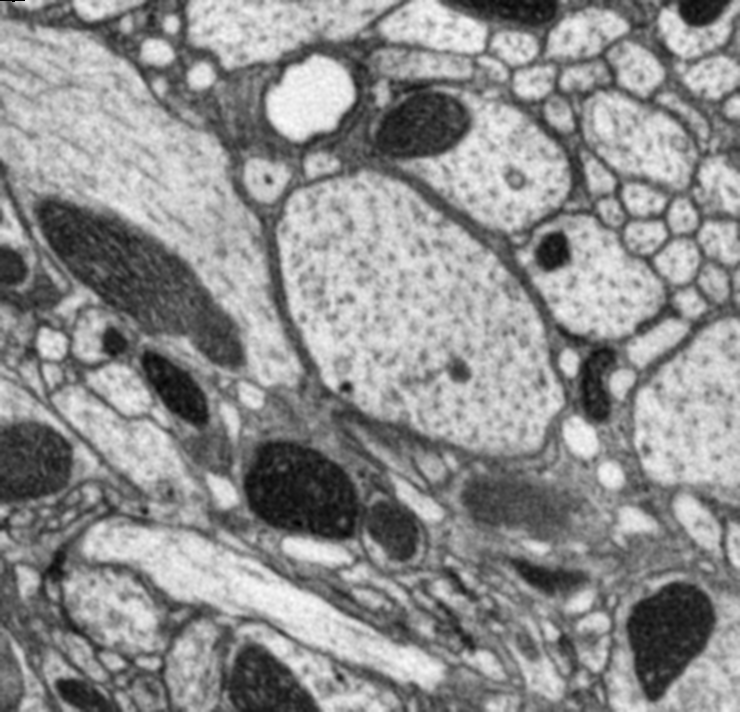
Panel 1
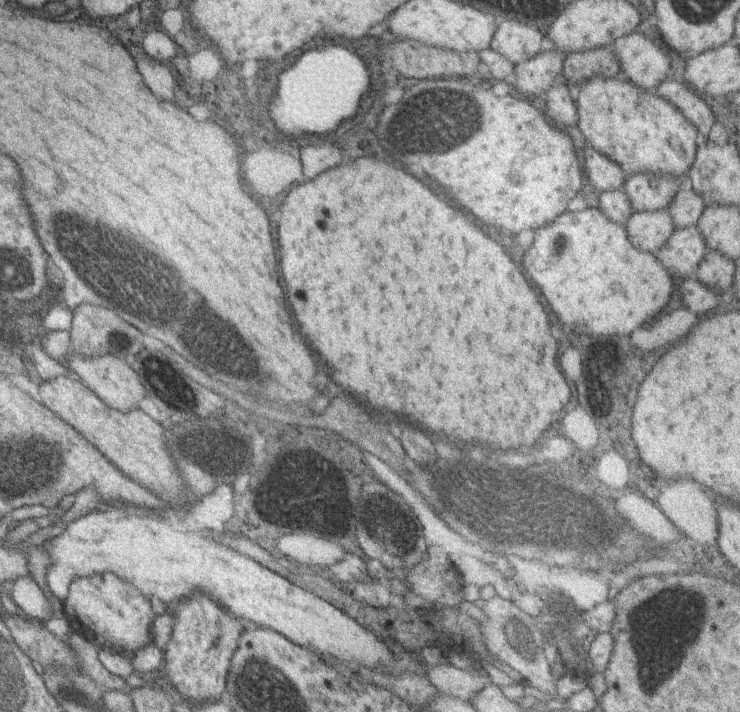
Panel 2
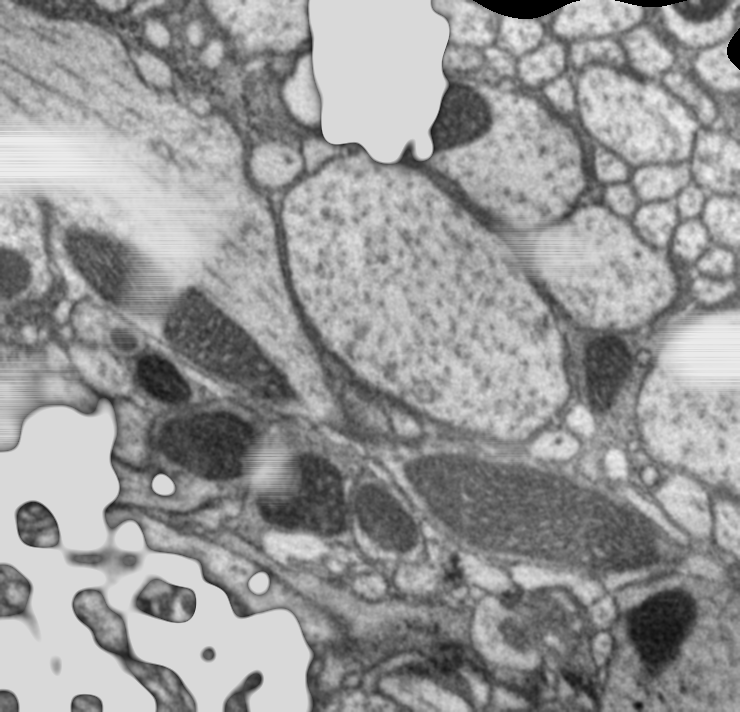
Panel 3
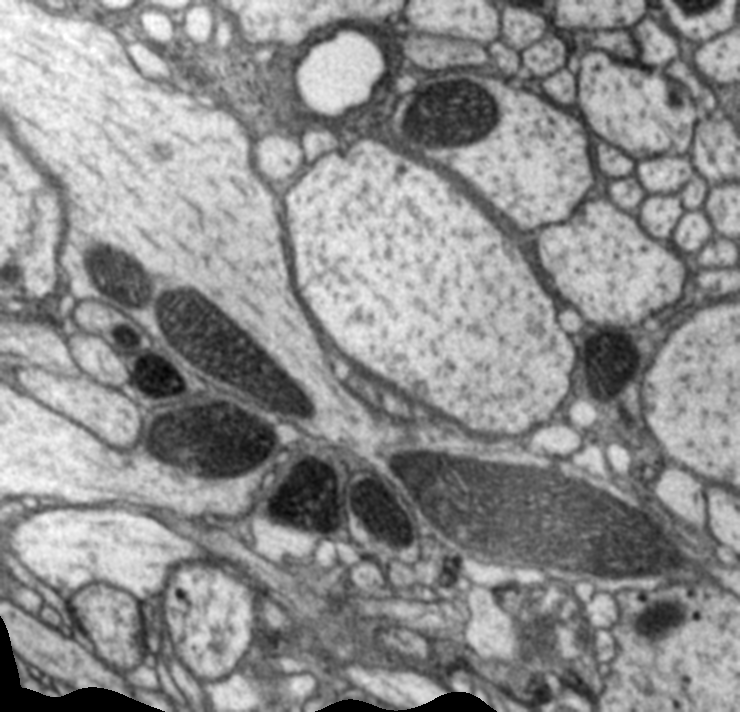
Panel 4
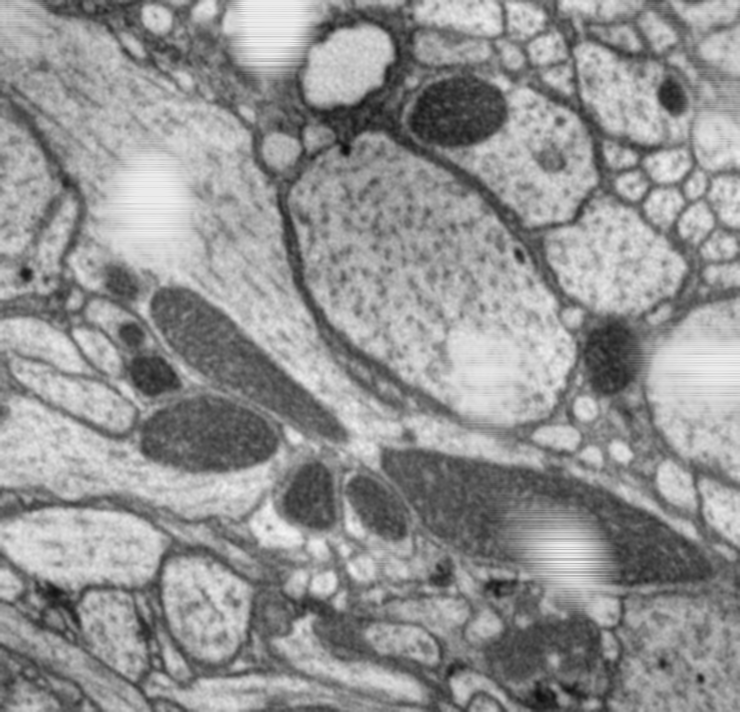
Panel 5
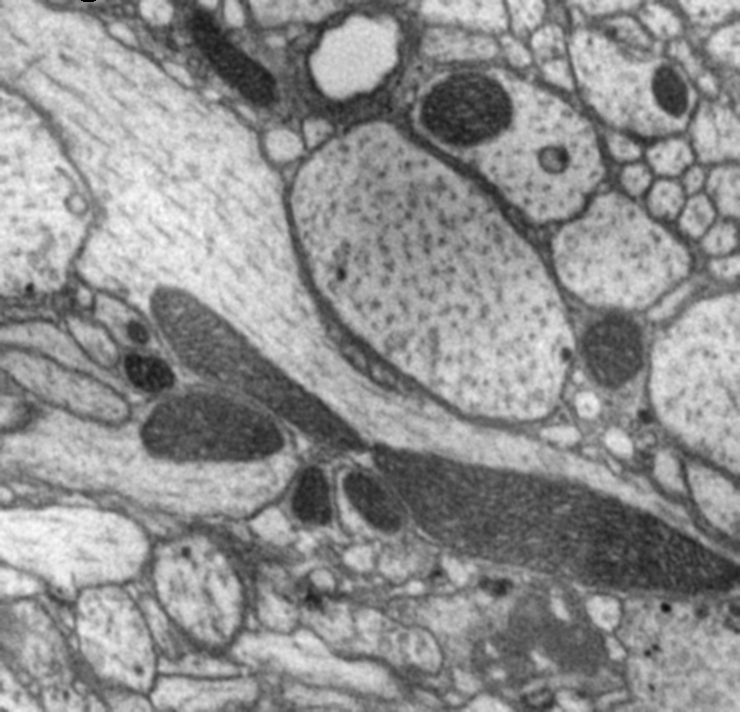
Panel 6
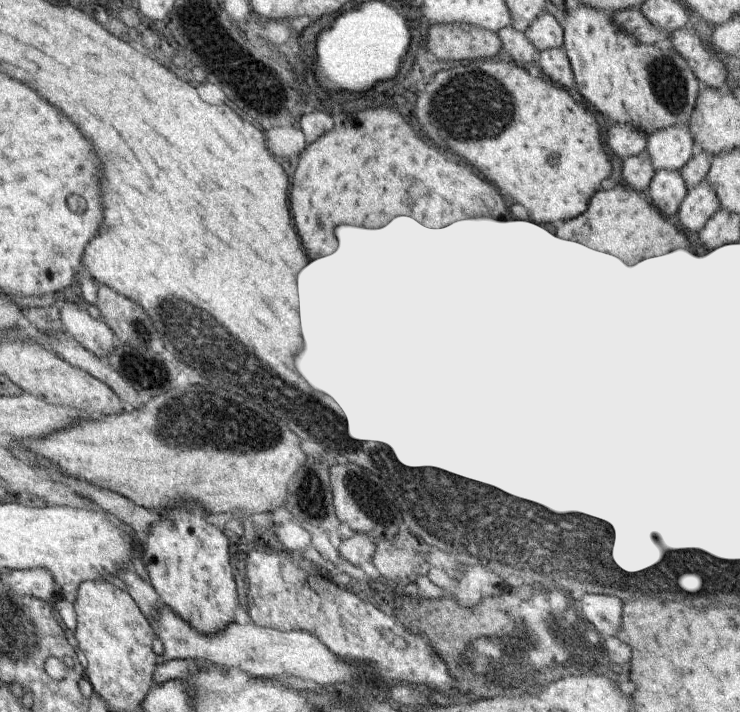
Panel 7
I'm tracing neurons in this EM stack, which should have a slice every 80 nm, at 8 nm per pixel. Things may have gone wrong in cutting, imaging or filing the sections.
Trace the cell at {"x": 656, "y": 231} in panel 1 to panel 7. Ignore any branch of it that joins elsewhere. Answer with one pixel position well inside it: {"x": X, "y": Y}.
{"x": 668, "y": 190}

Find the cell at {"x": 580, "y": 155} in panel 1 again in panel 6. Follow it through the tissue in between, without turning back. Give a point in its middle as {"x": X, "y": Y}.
{"x": 622, "y": 147}

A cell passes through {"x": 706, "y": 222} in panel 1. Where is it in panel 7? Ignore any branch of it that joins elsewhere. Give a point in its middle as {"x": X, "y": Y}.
{"x": 739, "y": 189}

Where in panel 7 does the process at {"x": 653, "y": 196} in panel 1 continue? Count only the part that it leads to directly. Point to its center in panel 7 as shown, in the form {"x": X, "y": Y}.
{"x": 670, "y": 149}

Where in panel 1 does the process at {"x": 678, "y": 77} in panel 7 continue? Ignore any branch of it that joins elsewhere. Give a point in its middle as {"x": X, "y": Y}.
{"x": 639, "y": 141}

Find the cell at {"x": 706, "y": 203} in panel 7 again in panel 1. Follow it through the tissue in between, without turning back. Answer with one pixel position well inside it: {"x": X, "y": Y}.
{"x": 679, "y": 262}

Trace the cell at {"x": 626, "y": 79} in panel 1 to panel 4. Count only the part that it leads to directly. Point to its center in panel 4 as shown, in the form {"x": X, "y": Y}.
{"x": 657, "y": 47}

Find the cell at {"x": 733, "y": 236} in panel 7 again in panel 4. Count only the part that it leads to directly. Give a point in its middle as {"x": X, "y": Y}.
{"x": 719, "y": 253}

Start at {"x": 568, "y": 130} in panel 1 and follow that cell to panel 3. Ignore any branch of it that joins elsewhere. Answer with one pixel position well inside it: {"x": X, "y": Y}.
{"x": 560, "y": 92}

